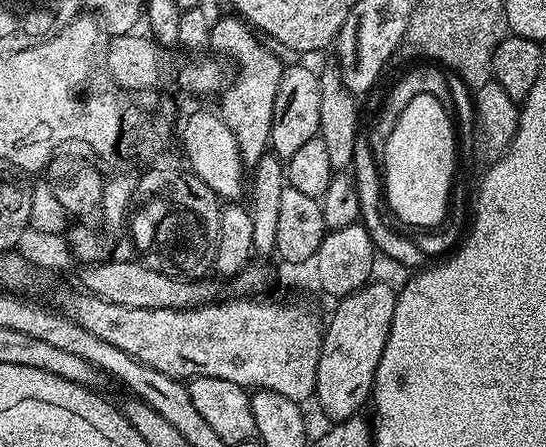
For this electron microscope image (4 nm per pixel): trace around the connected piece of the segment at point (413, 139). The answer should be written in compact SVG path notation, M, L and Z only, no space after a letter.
M414 96L414 100L406 104L402 116L398 116L398 124L394 124L394 132L390 132L382 155L382 187L387 205L392 205L393 212L406 225L435 228L446 219L456 152L458 130L449 107L438 104L434 96Z

